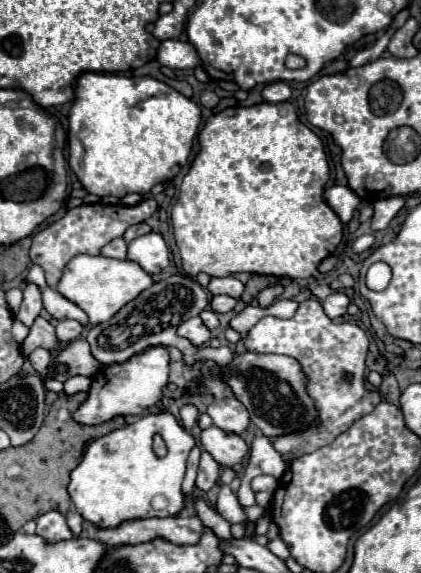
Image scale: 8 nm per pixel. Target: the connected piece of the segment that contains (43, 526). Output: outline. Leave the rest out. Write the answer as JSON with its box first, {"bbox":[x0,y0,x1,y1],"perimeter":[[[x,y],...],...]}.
{"bbox":[36,511,72,543],"perimeter":[[[48,511],[44,515],[40,515],[36,519],[38,527],[36,527],[36,535],[40,535],[42,539],[46,539],[48,543],[58,543],[58,541],[66,541],[72,539],[72,533],[66,525],[66,517],[58,511]]]}

